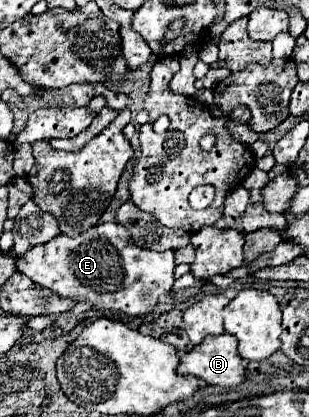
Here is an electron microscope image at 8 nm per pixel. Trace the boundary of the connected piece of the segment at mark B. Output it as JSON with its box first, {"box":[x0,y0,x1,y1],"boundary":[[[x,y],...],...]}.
{"box":[177,333,245,385],"boundary":[[[229,333],[205,337],[201,345],[181,357],[177,373],[199,377],[207,385],[241,385],[245,381],[245,365],[237,353],[237,339]]]}

